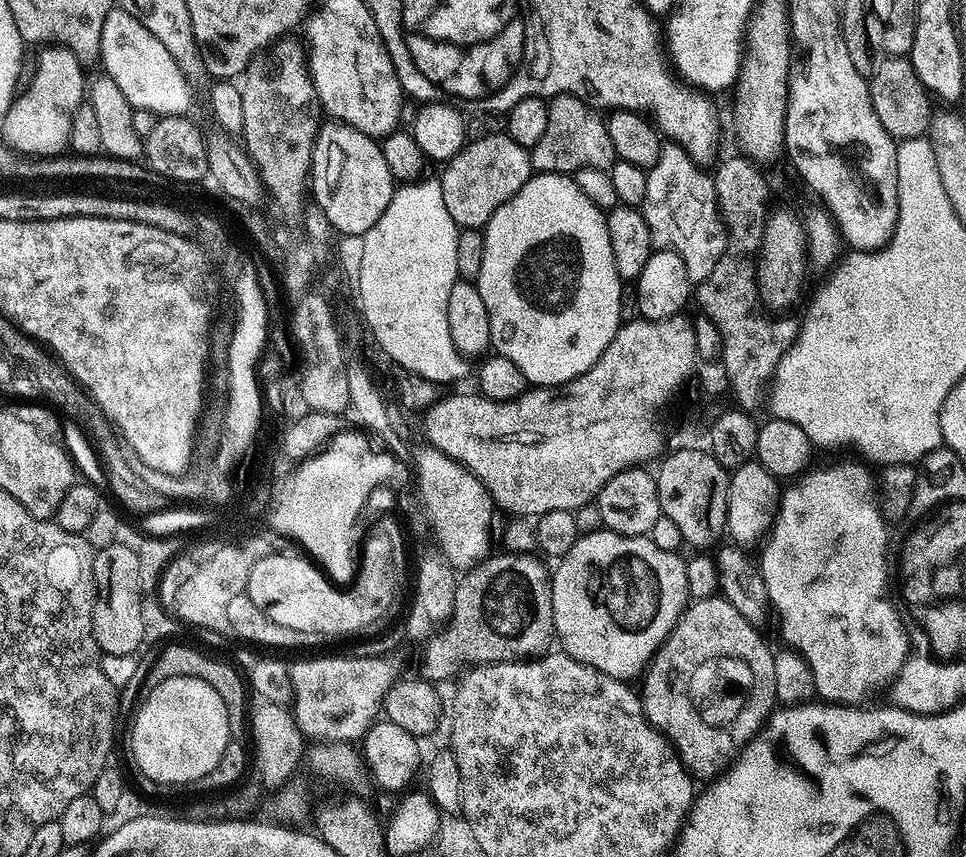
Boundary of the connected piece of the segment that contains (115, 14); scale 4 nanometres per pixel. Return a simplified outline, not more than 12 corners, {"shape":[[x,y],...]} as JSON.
{"shape":[[138,18],[102,26],[103,71],[133,108],[192,108],[193,85]]}

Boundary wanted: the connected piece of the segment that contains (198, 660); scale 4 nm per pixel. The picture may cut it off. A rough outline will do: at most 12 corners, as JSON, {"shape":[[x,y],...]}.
{"shape":[[167,643],[145,671],[141,693],[167,679],[213,686],[227,706],[232,740],[250,734],[248,688],[233,663]]}

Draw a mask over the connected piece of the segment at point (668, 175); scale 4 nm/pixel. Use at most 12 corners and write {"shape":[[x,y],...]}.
{"shape":[[679,144],[647,169],[653,245],[693,282],[728,245],[716,181]]}

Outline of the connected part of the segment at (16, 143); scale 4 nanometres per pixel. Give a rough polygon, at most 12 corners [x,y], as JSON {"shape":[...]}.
{"shape":[[44,46],[34,82],[8,107],[2,138],[56,158],[86,100],[85,65]]}

